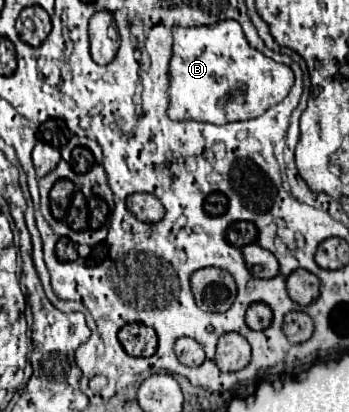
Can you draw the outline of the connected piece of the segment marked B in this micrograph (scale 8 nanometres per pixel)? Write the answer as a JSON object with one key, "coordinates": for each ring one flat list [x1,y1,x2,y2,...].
{"coordinates":[[233,19,219,21,217,25,197,25,197,27,173,27,173,57,169,61,169,109,167,115,173,121,205,121,205,123,233,123,255,119,269,107,283,101,293,87,295,75,291,67,265,57,261,51,253,49,241,25]]}

